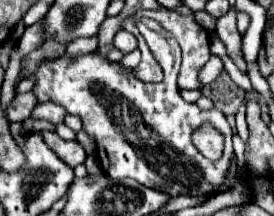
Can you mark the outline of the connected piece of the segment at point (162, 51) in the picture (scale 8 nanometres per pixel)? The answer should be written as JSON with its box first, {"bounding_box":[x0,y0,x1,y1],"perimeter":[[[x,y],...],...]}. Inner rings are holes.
{"bounding_box":[34,17,234,197],"perimeter":[[[148,17],[134,19],[134,25],[138,27],[138,31],[142,33],[148,47],[154,51],[156,59],[160,61],[160,65],[164,69],[164,79],[160,83],[142,83],[142,81],[134,79],[132,71],[122,69],[118,63],[110,63],[108,59],[102,59],[102,55],[98,55],[98,53],[90,53],[90,55],[84,55],[84,57],[78,57],[78,59],[60,57],[56,61],[42,63],[36,71],[34,95],[38,95],[40,103],[42,101],[56,101],[68,113],[80,115],[86,133],[96,137],[96,147],[98,147],[96,157],[100,159],[100,167],[112,179],[130,177],[130,179],[136,179],[140,185],[162,191],[170,197],[176,197],[176,195],[214,195],[214,193],[222,191],[222,187],[226,183],[226,173],[230,169],[230,161],[234,157],[232,129],[230,129],[226,117],[222,115],[222,111],[218,111],[218,109],[200,109],[198,105],[186,103],[180,97],[177,77],[182,62],[182,52],[171,33],[162,28],[157,21]],[[166,65],[171,66],[171,72],[166,71]],[[204,121],[212,123],[226,137],[224,155],[222,155],[220,161],[214,161],[214,163],[208,161],[192,145],[192,131],[196,129],[196,125],[202,125]]]}

